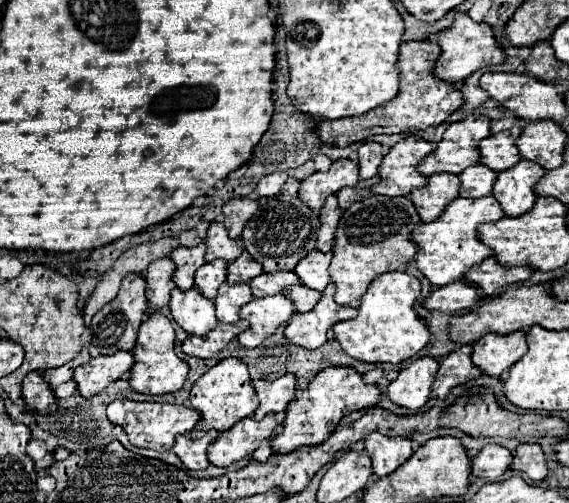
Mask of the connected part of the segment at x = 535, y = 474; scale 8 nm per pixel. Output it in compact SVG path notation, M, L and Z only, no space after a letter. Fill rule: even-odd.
M522 443L514 451L514 459L510 463L510 469L524 471L532 481L542 481L548 473L544 463L544 453L536 443Z

